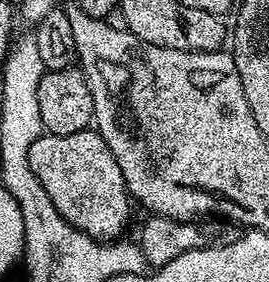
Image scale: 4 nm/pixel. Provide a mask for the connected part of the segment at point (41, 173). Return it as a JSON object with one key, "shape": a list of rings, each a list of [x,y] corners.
{"shape":[[[87,128],[74,135],[42,135],[33,143],[28,158],[34,175],[38,175],[42,187],[46,187],[46,195],[50,195],[60,214],[86,235],[107,243],[123,234],[120,232],[128,225],[133,202],[120,162],[101,134],[92,132]]]}

